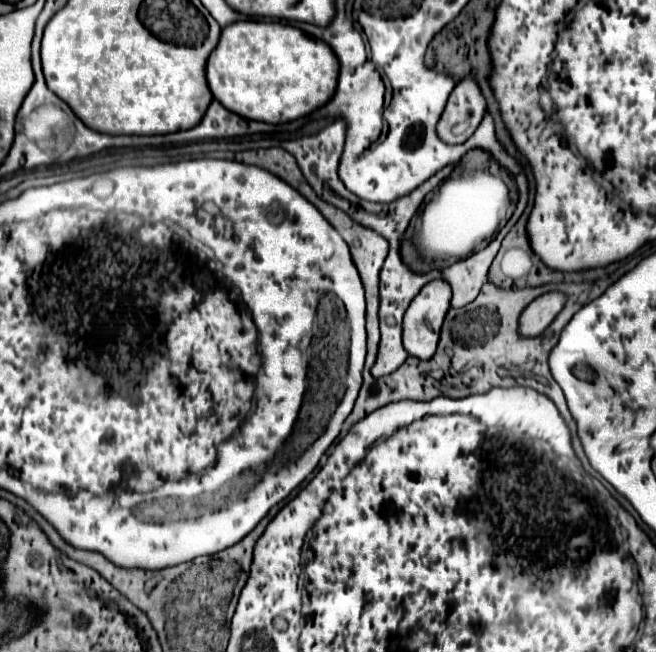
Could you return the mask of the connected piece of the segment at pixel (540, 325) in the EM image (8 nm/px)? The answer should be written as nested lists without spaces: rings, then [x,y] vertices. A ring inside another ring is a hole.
[[[549,292],[549,294],[535,298],[521,312],[517,332],[521,336],[527,336],[527,338],[539,336],[553,322],[553,318],[561,312],[563,302],[565,302],[565,296],[561,292]]]

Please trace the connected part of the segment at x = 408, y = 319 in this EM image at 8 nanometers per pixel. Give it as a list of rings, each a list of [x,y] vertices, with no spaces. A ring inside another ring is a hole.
[[[433,280],[425,284],[419,290],[419,294],[413,298],[413,302],[409,304],[403,316],[403,348],[409,352],[409,356],[415,356],[419,360],[429,360],[435,354],[441,322],[449,310],[449,298],[451,298],[451,290],[445,280]]]

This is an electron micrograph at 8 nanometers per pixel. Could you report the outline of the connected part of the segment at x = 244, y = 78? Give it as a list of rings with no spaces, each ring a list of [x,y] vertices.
[[[247,20],[225,26],[207,62],[207,82],[213,98],[247,120],[267,124],[293,122],[321,108],[335,94],[337,76],[339,60],[325,42],[277,22]]]

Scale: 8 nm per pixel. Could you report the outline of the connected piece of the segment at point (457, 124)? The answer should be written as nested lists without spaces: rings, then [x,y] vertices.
[[[473,78],[459,82],[437,122],[437,136],[445,144],[463,144],[485,114],[485,98]]]

